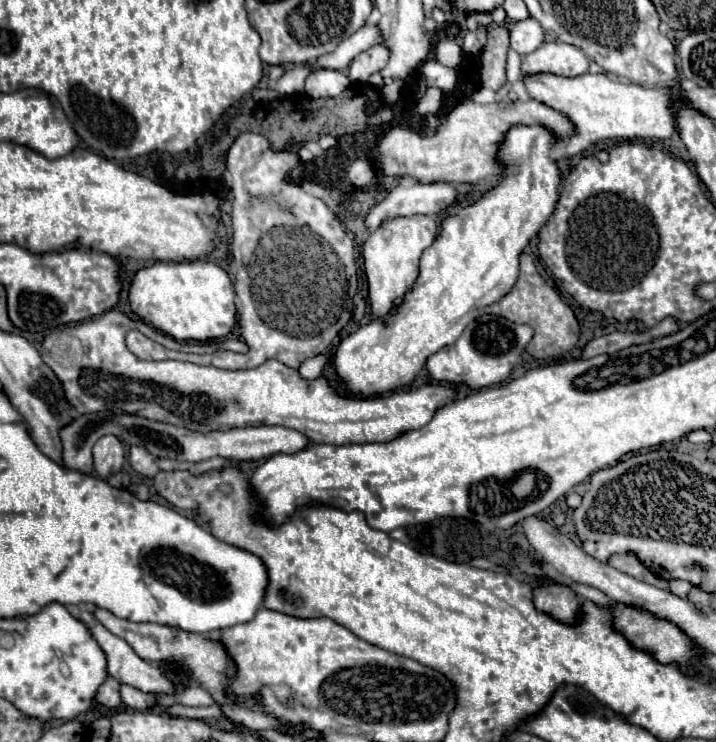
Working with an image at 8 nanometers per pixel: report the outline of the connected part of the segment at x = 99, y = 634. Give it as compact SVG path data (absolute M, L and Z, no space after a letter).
M87 610L81 612L81 614L79 614L79 620L83 620L83 622L89 626L93 638L99 642L99 646L101 646L103 652L107 654L107 670L109 670L109 674L111 674L115 680L119 680L121 684L129 684L129 686L133 686L133 688L137 688L137 690L141 690L141 692L175 694L175 684L165 676L165 672L163 672L159 666L153 666L151 662L145 662L143 658L139 658L139 656L135 654L135 650L133 650L125 640L117 638L117 636L111 634L107 628L103 628L103 626L95 620L95 616L93 616L91 612L87 612Z

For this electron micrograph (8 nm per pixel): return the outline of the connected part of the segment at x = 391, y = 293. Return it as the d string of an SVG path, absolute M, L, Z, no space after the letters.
M399 216L385 220L377 230L371 232L367 242L363 244L363 260L365 260L365 274L369 284L369 306L373 318L385 316L391 308L395 298L401 298L417 280L419 258L425 248L433 244L439 234L439 226L431 216Z

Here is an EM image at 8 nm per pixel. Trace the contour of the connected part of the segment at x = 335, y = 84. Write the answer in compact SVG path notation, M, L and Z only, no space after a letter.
M315 70L305 82L305 92L311 98L333 98L347 90L349 78L339 70Z

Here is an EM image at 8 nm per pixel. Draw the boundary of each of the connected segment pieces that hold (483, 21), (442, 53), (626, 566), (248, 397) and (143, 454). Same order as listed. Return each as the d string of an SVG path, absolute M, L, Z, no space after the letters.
M473 14L473 16L467 18L467 28L469 28L469 30L479 30L479 28L489 30L491 24L493 24L491 14Z
M441 38L435 48L435 54L437 54L437 62L441 62L443 66L457 66L461 62L463 50L453 38Z
M631 552L611 556L607 560L607 564L613 566L613 568L617 568L617 570L621 570L621 572L625 572L625 574L631 574L637 580L645 580L645 582L649 582L649 584L653 584L653 586L657 586L661 590L669 590L669 582L661 580L659 576L653 576L653 572L649 568L645 568L641 564L641 560L637 560L637 556L633 556Z
M109 310L101 316L77 322L73 326L63 326L53 330L41 346L43 362L59 376L65 388L67 400L75 406L79 414L113 410L145 416L149 420L161 420L167 424L177 424L193 432L213 432L229 430L237 426L285 426L299 430L313 444L365 444L365 442L389 442L395 436L425 426L437 408L453 400L455 392L447 386L421 386L417 390L397 390L377 398L349 398L337 394L325 378L303 380L297 370L287 368L279 360L267 360L265 364L251 370L221 370L213 366L197 366L189 362L145 362L131 354L125 346L125 334L131 330L127 324L127 314Z
M131 448L129 450L129 462L131 462L133 470L143 474L145 478L153 478L159 472L157 460L153 456L149 456L149 452L145 448Z

